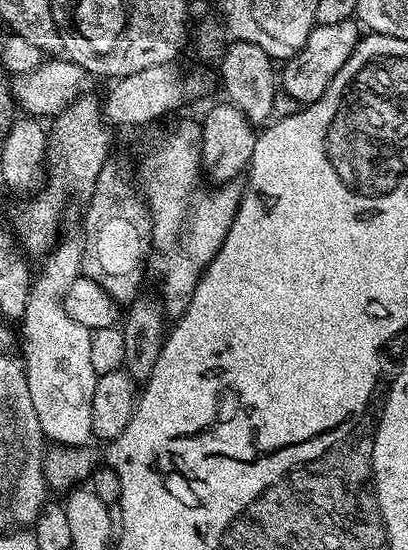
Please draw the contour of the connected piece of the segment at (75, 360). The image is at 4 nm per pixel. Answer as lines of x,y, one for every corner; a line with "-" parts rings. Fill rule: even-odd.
65,227
64,233
55,242
53,250
41,259
42,271
37,271
36,277
30,284
30,295
26,312
20,319
20,346
22,342
21,359
24,361
28,393
32,396
32,408
36,408
36,416
40,416
40,428
43,435
53,443
67,448
82,448
86,441
94,438
92,428
92,398
96,392
96,384
100,377
92,368
91,330
84,324
76,324
66,311
66,293
68,288
83,273
82,257
88,254
88,238
83,227

